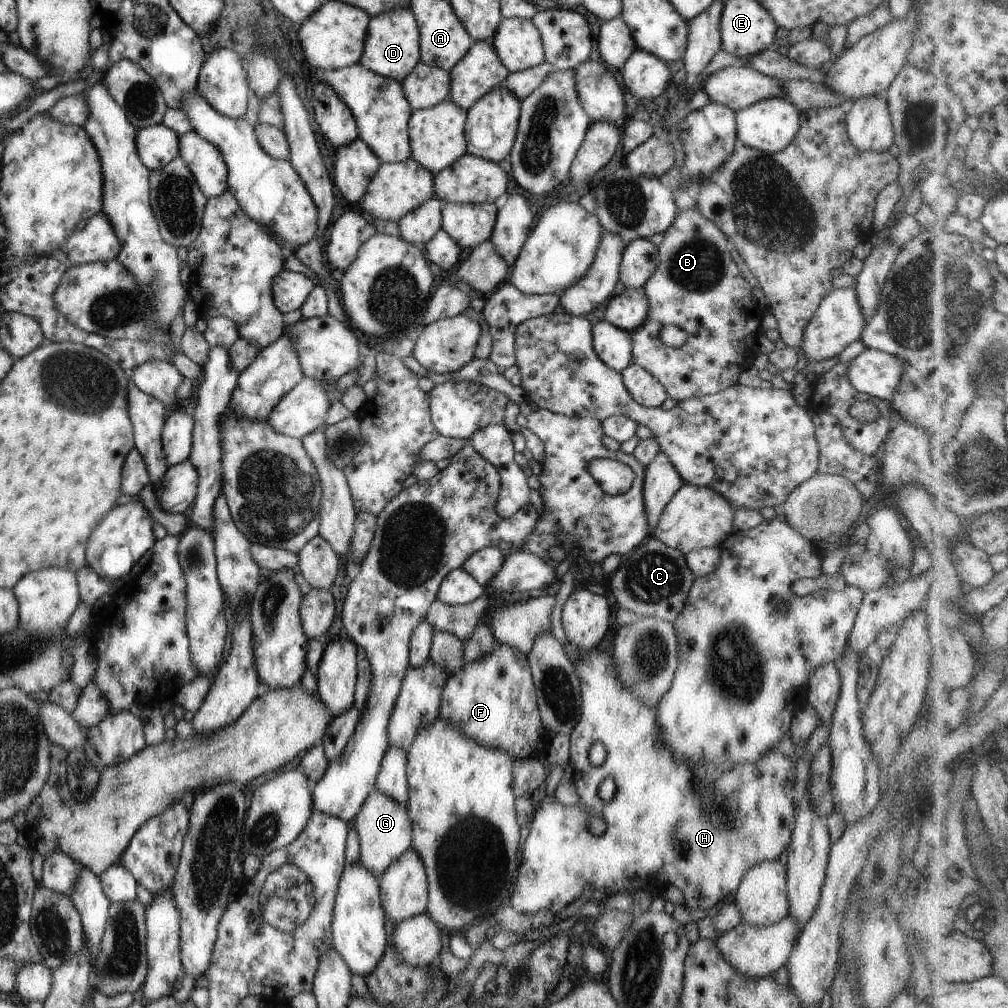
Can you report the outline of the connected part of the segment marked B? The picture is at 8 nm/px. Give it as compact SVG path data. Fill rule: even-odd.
M697 208L677 212L675 220L662 235L663 240L657 247L657 266L642 286L648 302L645 320L630 332L632 361L654 376L664 386L667 395L677 401L710 395L737 383L739 373L745 369L745 336L761 329L764 308L749 301L751 287L728 238L701 216ZM663 325L675 325L684 330L688 336L684 344L676 349L667 348L659 338Z

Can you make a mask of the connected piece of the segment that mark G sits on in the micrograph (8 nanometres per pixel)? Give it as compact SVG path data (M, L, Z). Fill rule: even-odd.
M373 788L365 797L354 819L354 827L358 834L358 862L366 871L379 877L393 860L411 846L411 823L406 806L397 804L391 797Z

